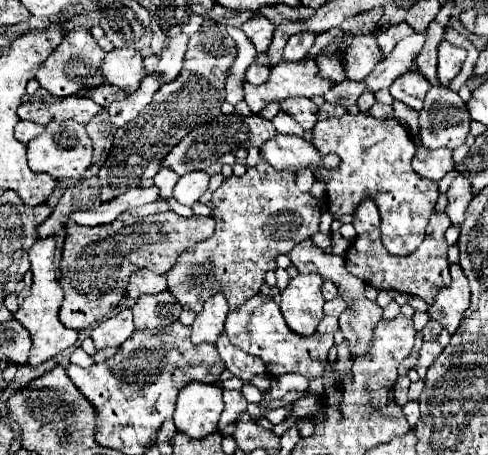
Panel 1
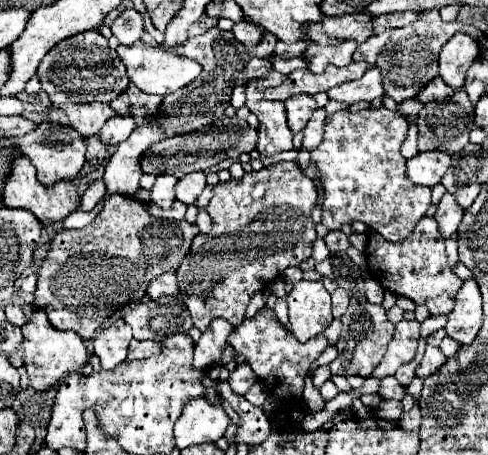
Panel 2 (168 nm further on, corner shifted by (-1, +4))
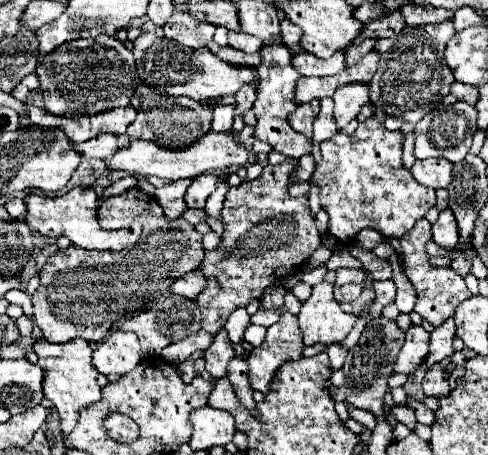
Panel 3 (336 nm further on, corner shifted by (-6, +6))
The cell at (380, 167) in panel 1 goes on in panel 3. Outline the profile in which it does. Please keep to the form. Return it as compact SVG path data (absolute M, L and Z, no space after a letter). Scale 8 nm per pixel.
M367 118L357 126L353 134L337 132L333 138L321 142L323 162L315 168L311 180L321 188L321 206L329 214L329 234L343 244L355 242L355 236L363 228L373 228L389 238L403 238L417 220L421 220L431 206L435 206L435 190L419 184L411 172L403 166L401 148L403 132L387 130L377 118Z

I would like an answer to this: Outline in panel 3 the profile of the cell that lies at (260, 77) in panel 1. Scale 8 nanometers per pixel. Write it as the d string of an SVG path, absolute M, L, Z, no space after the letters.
M265 44L261 50L263 62L257 66L261 82L257 86L257 100L253 102L253 112L257 116L255 138L271 144L273 150L287 154L291 158L301 158L305 152L311 152L311 142L299 132L295 132L287 120L287 116L295 110L293 102L293 86L299 80L299 72L291 66L291 52L287 46L281 44Z

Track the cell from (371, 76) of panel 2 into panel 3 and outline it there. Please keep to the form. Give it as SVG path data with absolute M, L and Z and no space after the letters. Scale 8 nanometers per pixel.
M361 82L347 84L333 94L333 100L335 100L337 128L343 128L359 114L359 110L365 104L369 104L369 84Z

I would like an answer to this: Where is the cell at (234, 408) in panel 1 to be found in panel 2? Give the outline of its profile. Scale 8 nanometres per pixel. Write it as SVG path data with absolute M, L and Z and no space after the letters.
M240 362L232 372L230 372L230 378L228 378L230 386L234 388L234 392L238 394L246 394L250 390L250 386L254 382L258 382L258 376L252 372L250 364L248 362Z

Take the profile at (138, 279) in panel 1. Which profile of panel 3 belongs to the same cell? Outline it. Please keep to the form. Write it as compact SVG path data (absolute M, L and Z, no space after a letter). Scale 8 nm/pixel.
M199 270L195 272L187 272L185 276L177 278L173 284L171 284L171 292L179 294L179 296L185 296L189 300L193 300L203 288L203 274Z

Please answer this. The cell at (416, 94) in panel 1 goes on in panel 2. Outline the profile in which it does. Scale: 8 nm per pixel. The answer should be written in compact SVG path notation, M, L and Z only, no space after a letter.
M434 78L434 82L430 82L416 98L422 102L438 102L438 100L450 98L450 94L454 94L454 88L446 86L446 82L442 82L442 78Z

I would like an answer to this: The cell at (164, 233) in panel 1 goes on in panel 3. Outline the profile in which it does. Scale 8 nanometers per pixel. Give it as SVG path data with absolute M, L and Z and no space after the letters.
M131 188L99 204L97 222L103 228L125 228L127 224L143 224L137 244L129 250L85 250L69 246L49 256L41 268L41 284L31 296L33 322L43 330L47 342L69 342L83 338L101 342L119 318L131 318L143 312L151 302L165 294L171 280L197 270L203 260L203 244L199 234L187 222L167 222L159 204L139 188Z

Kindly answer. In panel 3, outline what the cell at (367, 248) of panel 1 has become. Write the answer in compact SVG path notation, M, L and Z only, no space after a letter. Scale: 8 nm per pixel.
M421 218L415 228L411 232L407 232L407 236L403 236L399 240L401 244L401 252L399 252L399 258L401 258L401 266L403 266L403 274L407 276L407 280L413 284L415 292L417 292L417 306L415 306L415 312L429 320L433 326L441 326L449 316L455 314L455 308L459 302L467 300L471 296L471 292L467 290L463 278L459 274L455 274L451 268L435 268L431 266L431 256L427 252L427 242L431 242L433 236L431 236L431 224L427 218Z

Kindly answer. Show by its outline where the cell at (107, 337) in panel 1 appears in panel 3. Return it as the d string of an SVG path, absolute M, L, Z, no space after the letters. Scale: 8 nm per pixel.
M115 330L93 352L93 364L101 374L127 374L143 360L135 332Z

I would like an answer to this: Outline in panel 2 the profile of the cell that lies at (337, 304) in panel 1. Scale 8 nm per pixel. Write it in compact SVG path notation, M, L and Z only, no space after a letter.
M336 288L336 290L332 292L332 314L334 314L334 318L340 318L340 316L346 312L348 302L350 302L350 296L348 296L346 290Z

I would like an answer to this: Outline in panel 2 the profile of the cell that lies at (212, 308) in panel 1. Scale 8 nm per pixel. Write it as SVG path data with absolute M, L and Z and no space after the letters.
M216 318L206 332L202 332L200 342L194 348L194 368L210 370L222 364L222 346L228 344L228 336L234 326L222 318Z

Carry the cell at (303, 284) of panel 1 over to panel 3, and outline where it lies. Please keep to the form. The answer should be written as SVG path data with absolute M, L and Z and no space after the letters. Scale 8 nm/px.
M319 282L313 286L309 300L301 302L297 314L299 328L303 332L303 344L333 344L343 342L359 318L367 316L369 304L359 315L345 314L337 300L333 298L333 284Z

